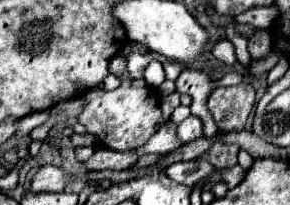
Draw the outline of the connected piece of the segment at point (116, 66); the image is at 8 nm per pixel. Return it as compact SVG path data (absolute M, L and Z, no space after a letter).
M116 55L110 60L109 72L119 75L122 85L114 91L90 89L86 93L88 105L80 113L78 121L104 147L114 149L114 151L130 151L130 149L144 145L160 129L160 119L162 119L160 95L156 91L152 91L148 85L138 85L136 81L132 81L126 73L126 61L120 55Z

